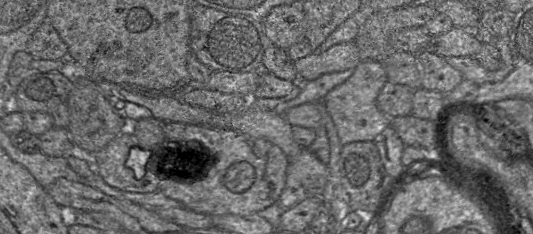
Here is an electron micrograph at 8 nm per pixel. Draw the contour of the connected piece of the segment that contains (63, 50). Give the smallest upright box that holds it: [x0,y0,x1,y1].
[26,20,68,60]

